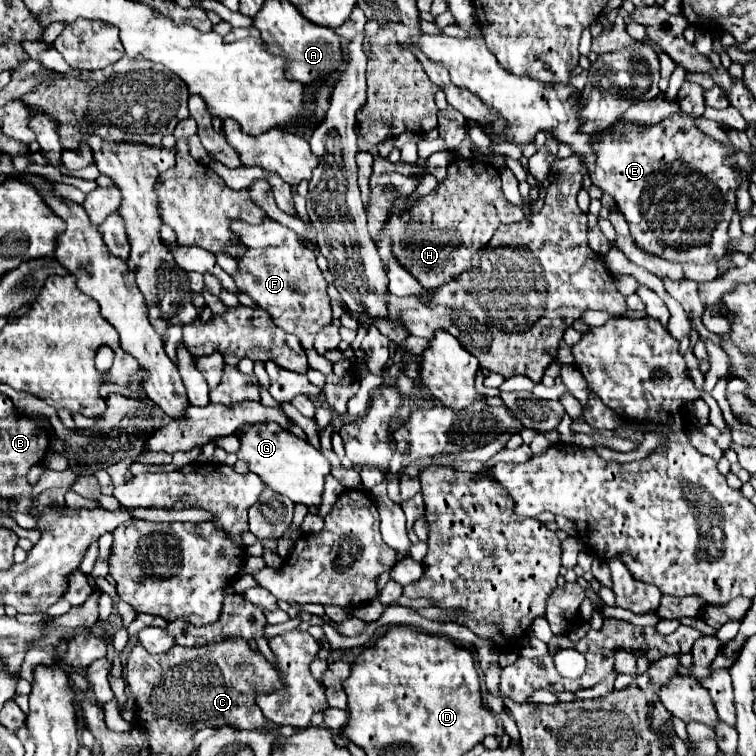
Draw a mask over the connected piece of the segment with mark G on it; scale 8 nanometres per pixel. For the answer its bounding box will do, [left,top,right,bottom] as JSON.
[237,422,331,508]

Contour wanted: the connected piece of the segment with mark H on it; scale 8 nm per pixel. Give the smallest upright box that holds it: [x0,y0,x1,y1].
[387,158,525,290]

